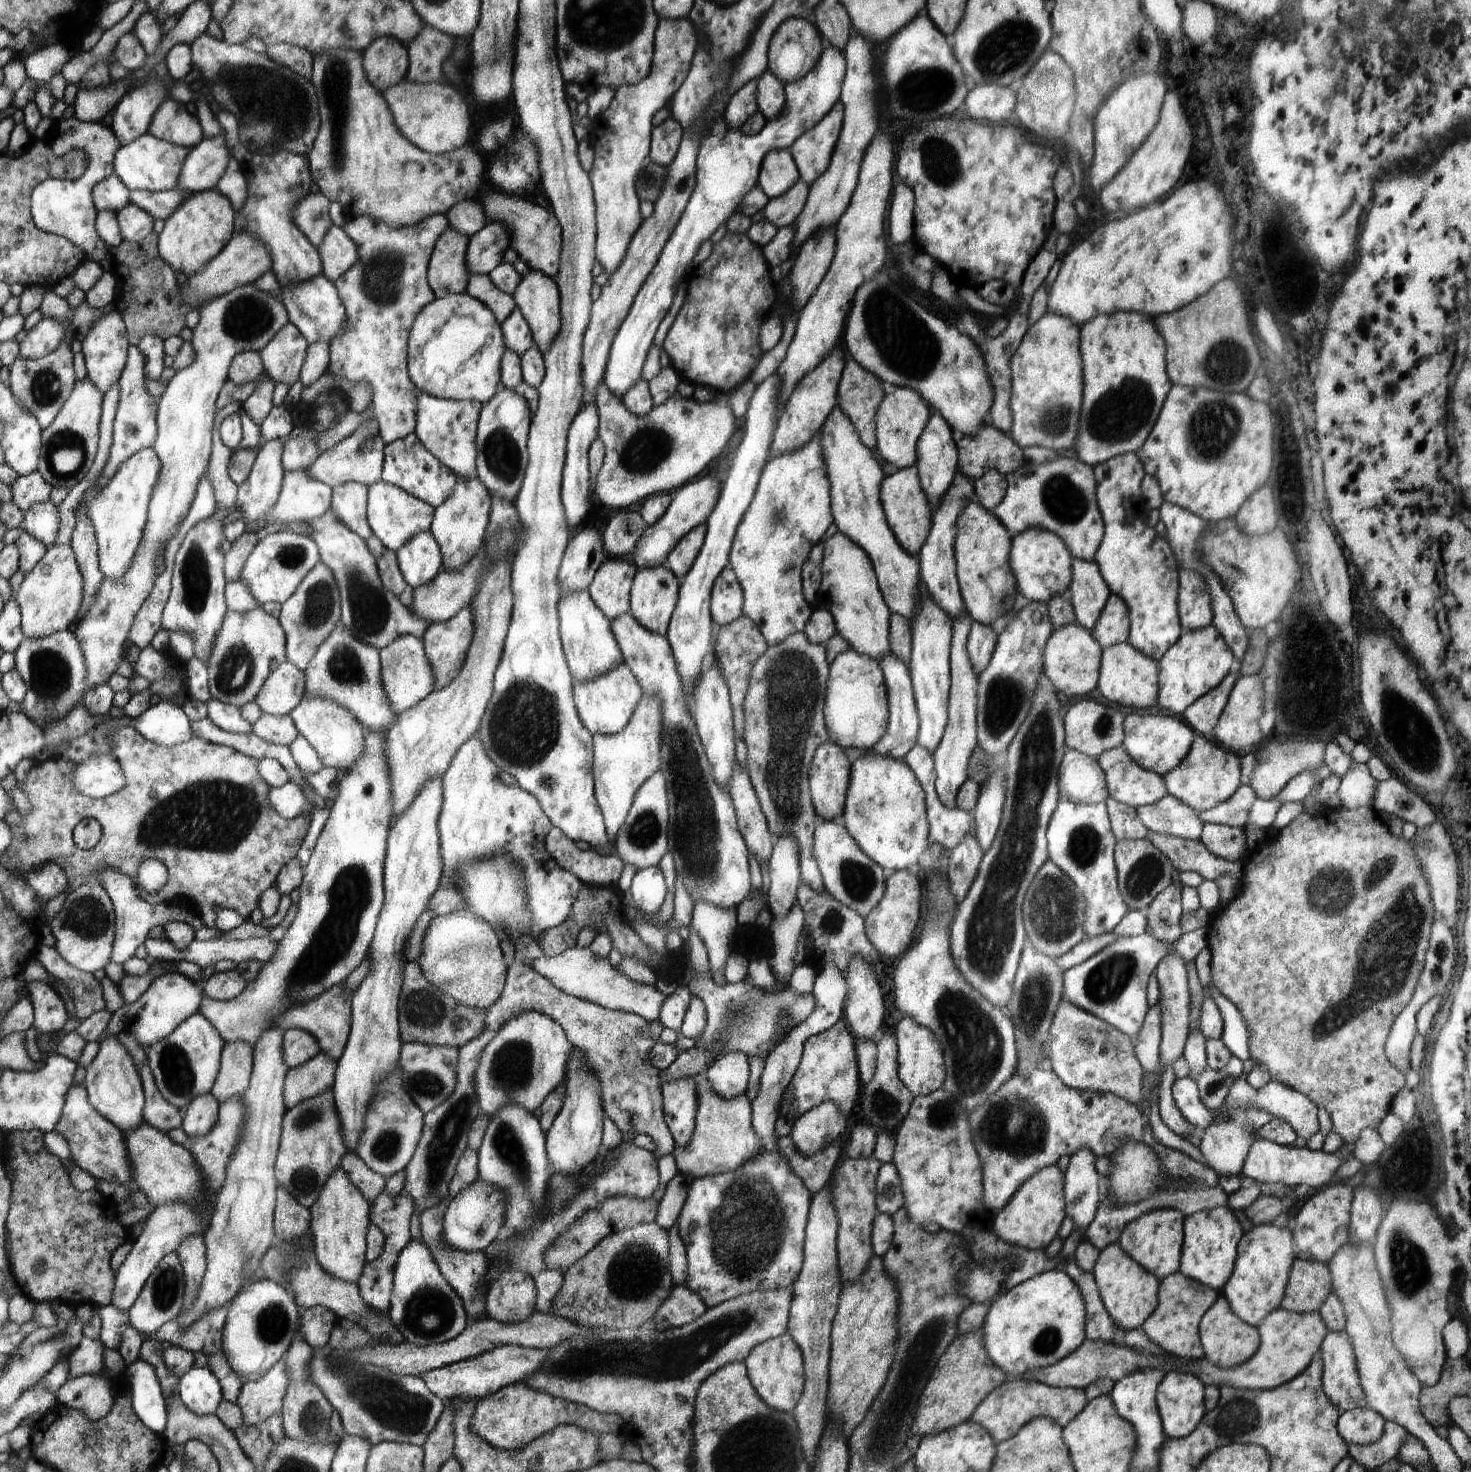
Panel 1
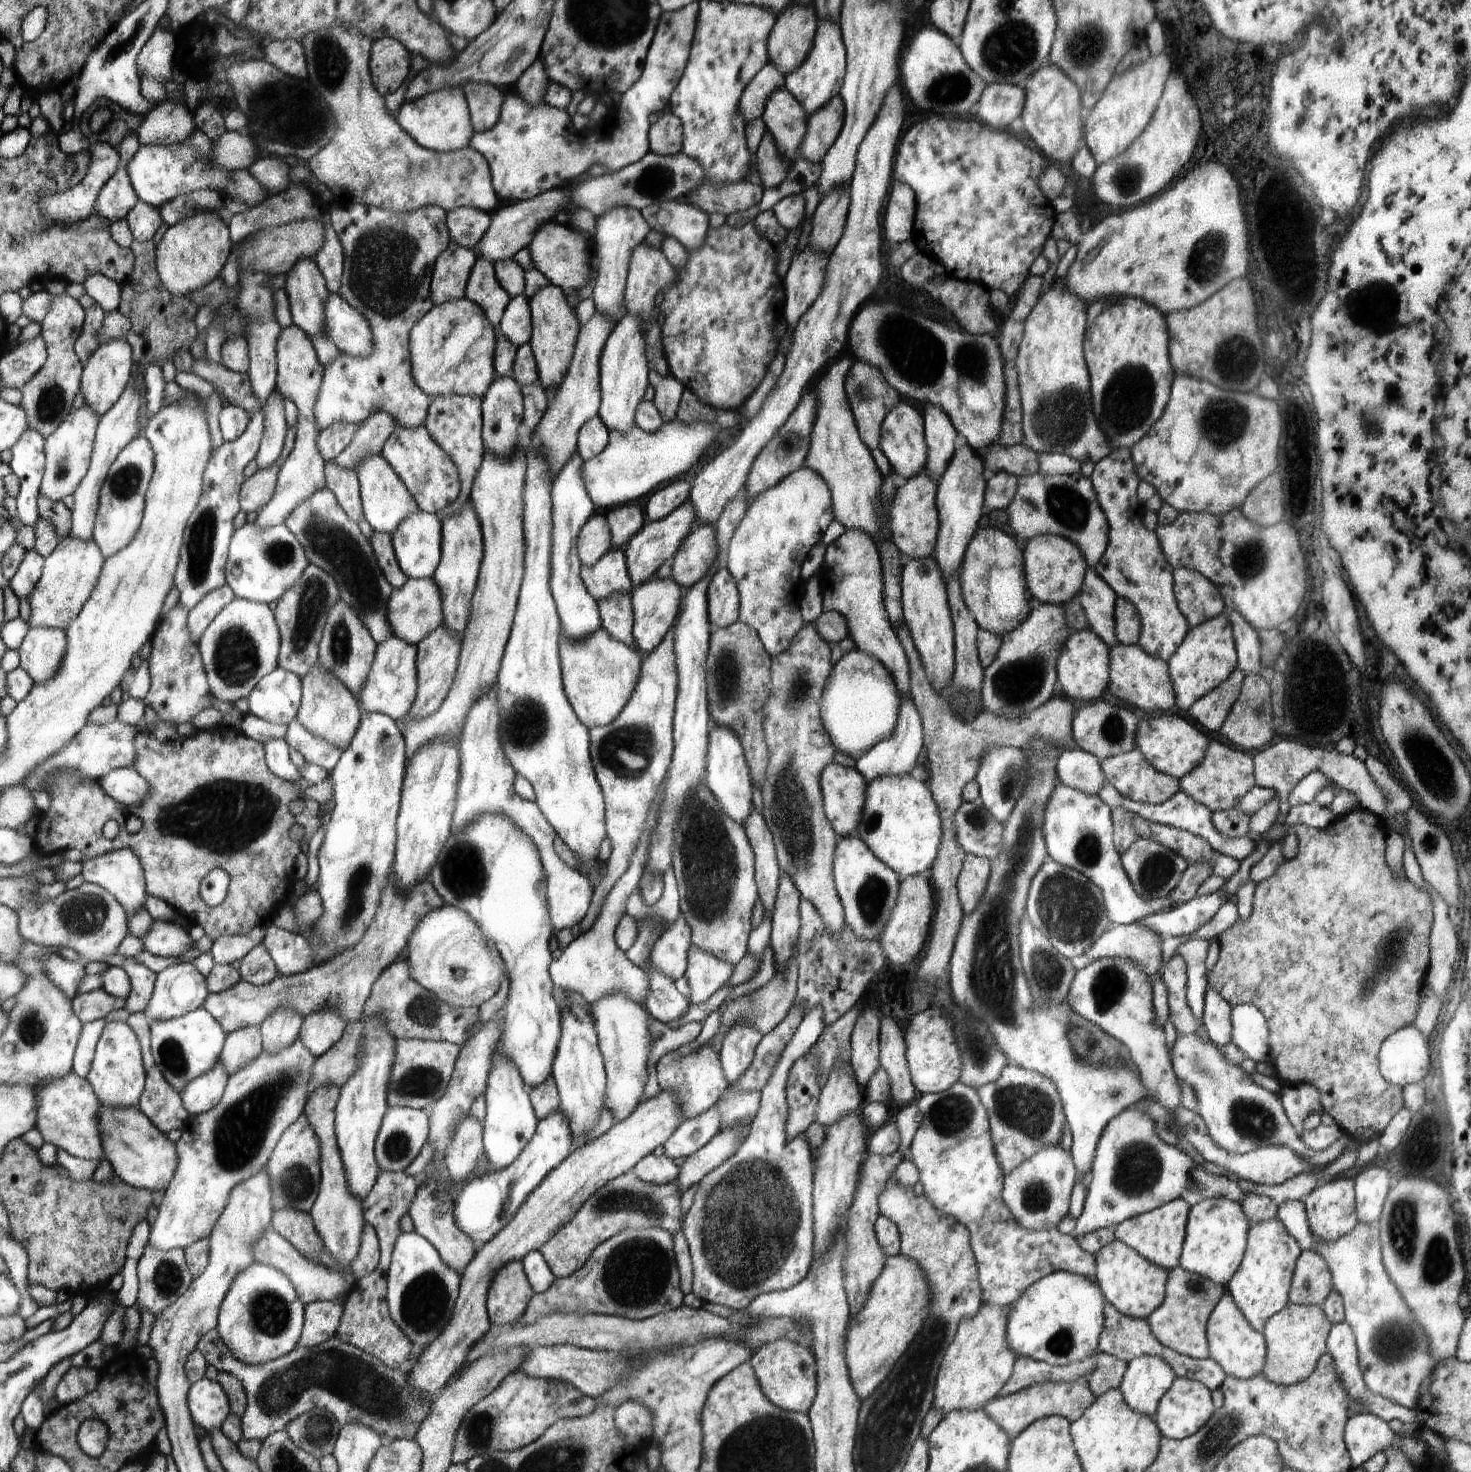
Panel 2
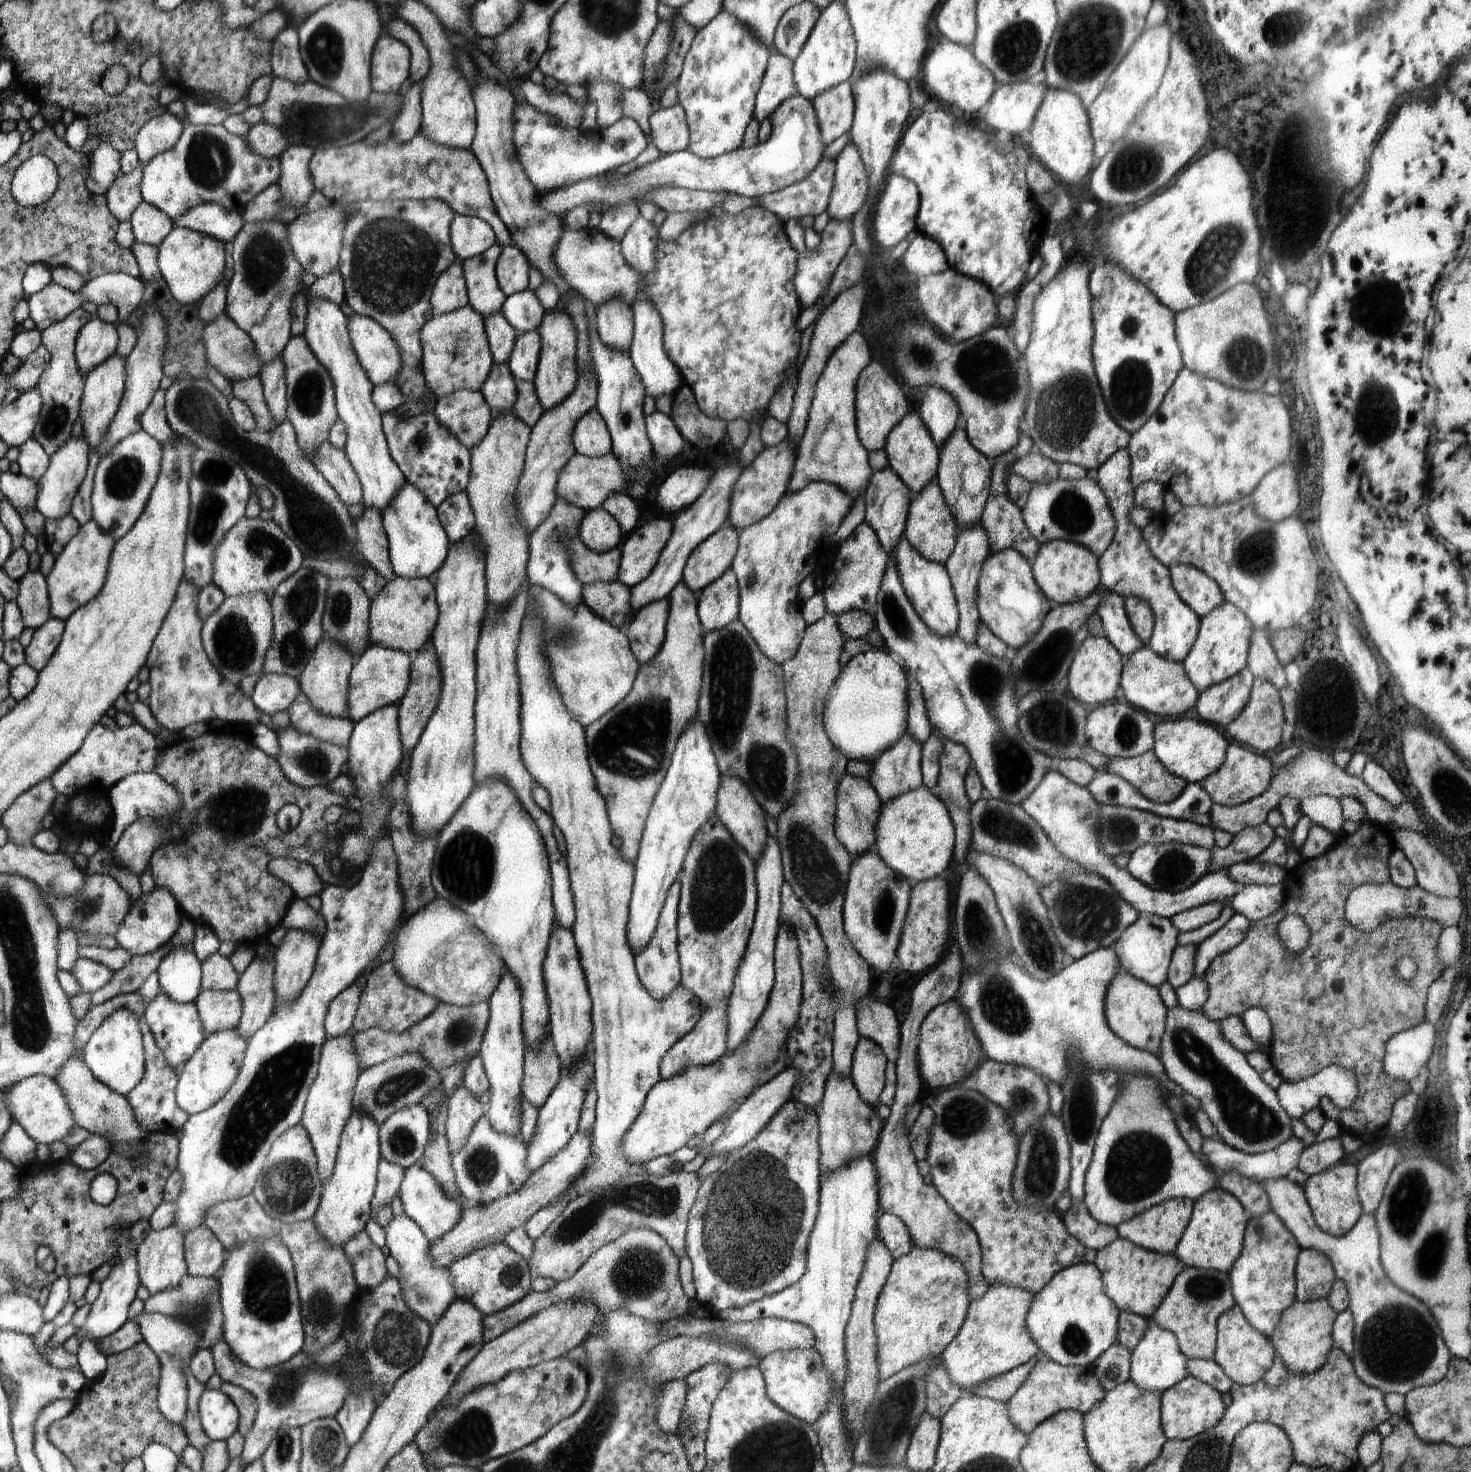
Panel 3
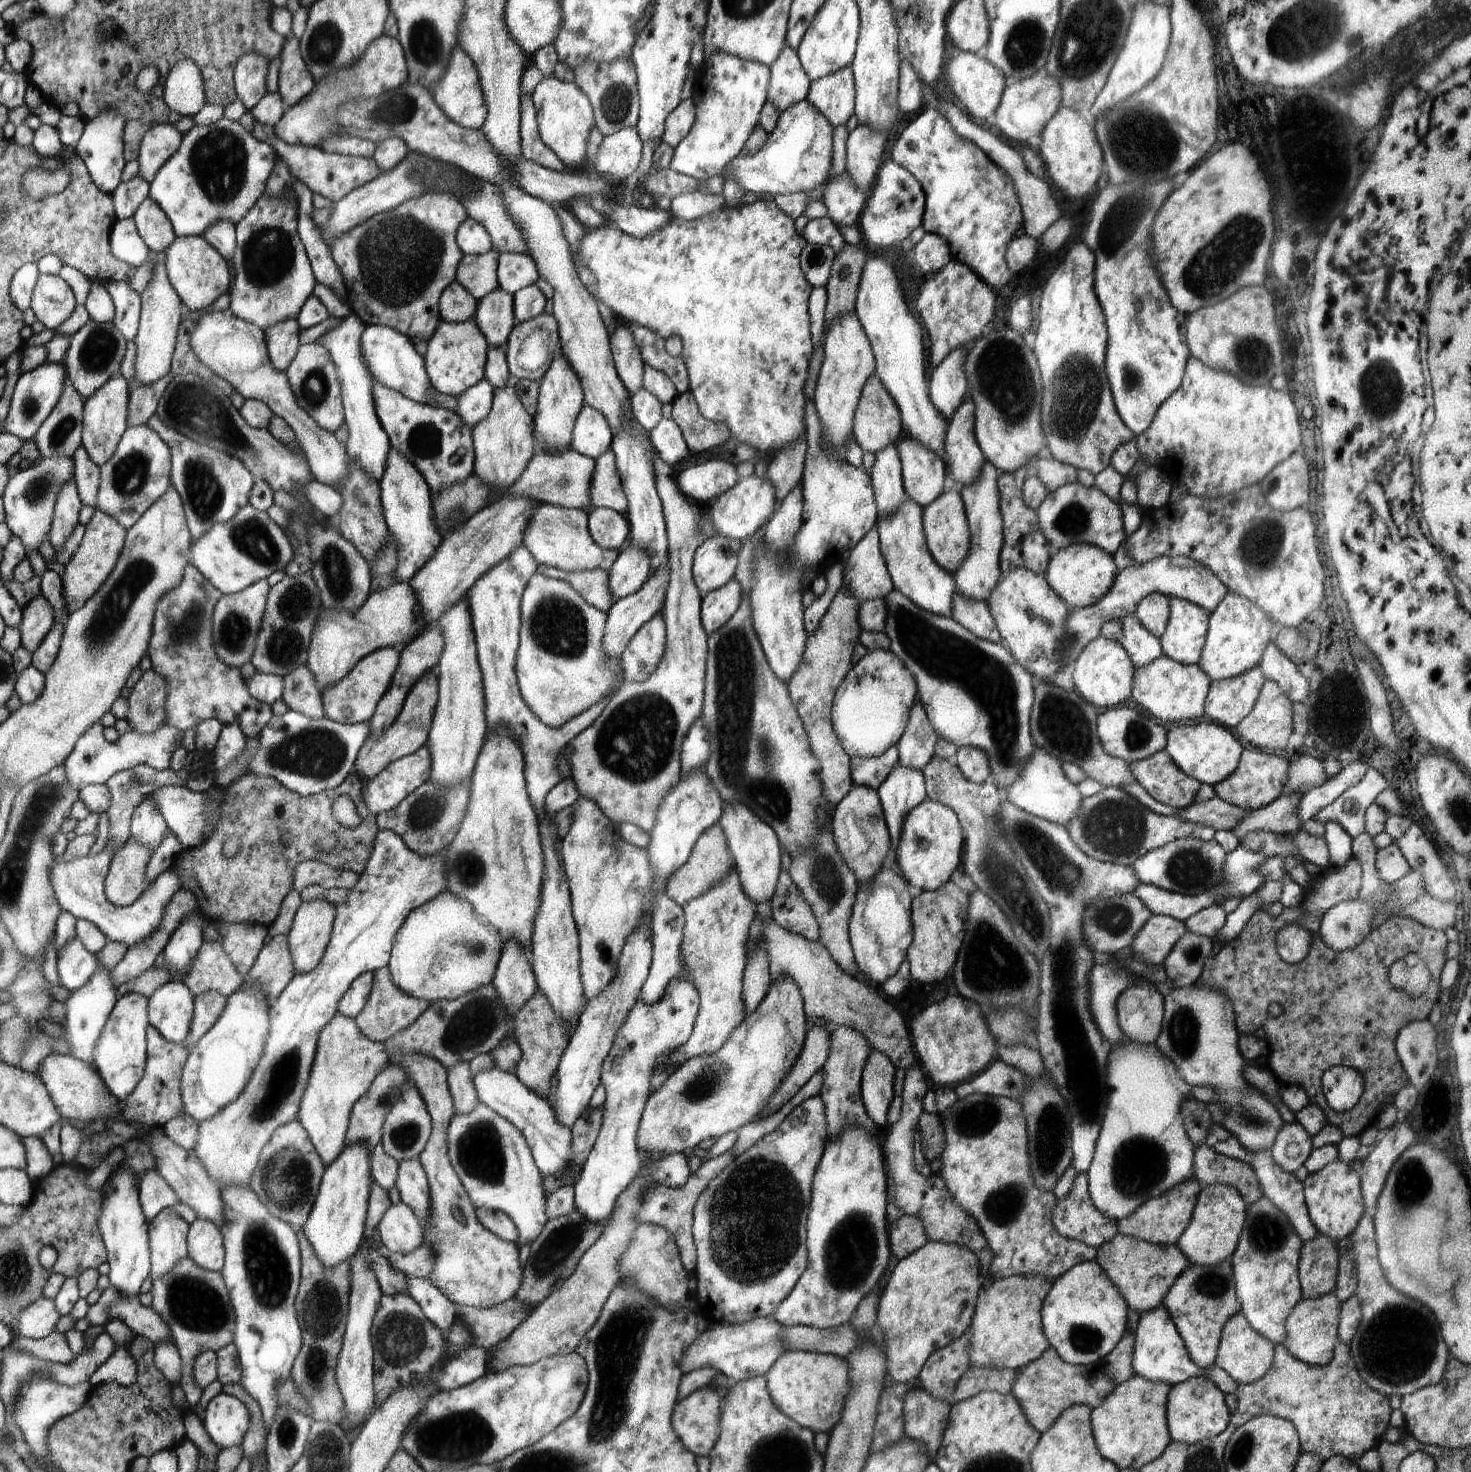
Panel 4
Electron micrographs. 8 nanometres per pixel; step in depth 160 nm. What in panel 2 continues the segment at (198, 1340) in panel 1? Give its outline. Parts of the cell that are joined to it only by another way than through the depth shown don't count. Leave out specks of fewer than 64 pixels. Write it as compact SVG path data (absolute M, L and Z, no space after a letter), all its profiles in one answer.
M216 1329L209 1330L198 1341L197 1350L202 1352L208 1365L217 1371L224 1371L237 1377L244 1385L247 1394L248 1408L241 1416L243 1438L247 1441L263 1441L268 1436L278 1431L284 1431L290 1422L305 1412L312 1411L314 1407L329 1410L341 1428L348 1423L368 1425L377 1432L382 1440L412 1439L415 1438L420 1423L425 1420L430 1412L433 1400L420 1399L414 1395L409 1383L407 1370L391 1369L381 1363L370 1353L361 1348L349 1345L336 1336L325 1340L317 1347L306 1348L298 1346L288 1354L264 1364L249 1365L238 1360L221 1340L221 1335Z

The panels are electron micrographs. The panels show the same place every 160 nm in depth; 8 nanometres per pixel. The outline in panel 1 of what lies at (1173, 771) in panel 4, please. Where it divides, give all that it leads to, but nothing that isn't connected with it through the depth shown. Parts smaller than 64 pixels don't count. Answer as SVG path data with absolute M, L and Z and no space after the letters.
M1120 745L1097 758L1105 774L1109 796L1137 809L1169 794L1163 776L1142 768Z

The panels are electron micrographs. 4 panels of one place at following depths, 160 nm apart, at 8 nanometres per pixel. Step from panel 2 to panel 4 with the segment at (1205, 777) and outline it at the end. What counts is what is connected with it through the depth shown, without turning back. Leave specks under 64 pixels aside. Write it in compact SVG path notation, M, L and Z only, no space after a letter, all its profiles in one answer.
M1244 748L1240 754L1238 768L1230 776L1226 776L1225 780L1214 784L1216 796L1227 804L1238 806L1242 810L1254 811L1264 808L1282 794L1284 782L1288 778L1288 768L1290 768L1290 761L1286 758L1280 758L1274 753Z

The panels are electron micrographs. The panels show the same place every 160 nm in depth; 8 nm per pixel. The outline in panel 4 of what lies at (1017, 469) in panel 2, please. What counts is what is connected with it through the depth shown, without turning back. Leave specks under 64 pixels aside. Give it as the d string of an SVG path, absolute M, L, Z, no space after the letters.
M1054 458L1036 459L1030 469L1030 473L1034 473L1036 478L1046 486L1047 490L1053 492L1064 486L1064 484L1072 484L1077 482L1076 467L1068 464L1063 464Z

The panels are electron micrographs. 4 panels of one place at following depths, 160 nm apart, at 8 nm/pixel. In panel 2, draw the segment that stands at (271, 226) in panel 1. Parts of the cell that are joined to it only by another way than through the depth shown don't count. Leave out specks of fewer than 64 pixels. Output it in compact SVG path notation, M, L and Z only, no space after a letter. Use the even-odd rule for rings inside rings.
M278 157L259 158L248 170L261 185L269 190L270 195L275 195L288 188L288 164L280 162ZM305 259L296 264L292 271L288 273L286 282L286 292L290 302L291 316L293 324L301 328L313 341L314 348L321 363L329 365L334 363L340 356L341 350L337 344L325 335L325 305L329 300L330 292L325 284L325 277L322 276L321 269L317 267L315 259Z

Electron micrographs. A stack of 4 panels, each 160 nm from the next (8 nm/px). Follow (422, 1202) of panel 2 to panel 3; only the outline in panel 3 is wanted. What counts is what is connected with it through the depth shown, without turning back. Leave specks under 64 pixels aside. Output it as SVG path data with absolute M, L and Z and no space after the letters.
M416 1163L412 1167L405 1169L399 1197L404 1212L421 1226L430 1243L446 1234L461 1217L462 1208L445 1195L433 1174L430 1174L424 1167L420 1167Z

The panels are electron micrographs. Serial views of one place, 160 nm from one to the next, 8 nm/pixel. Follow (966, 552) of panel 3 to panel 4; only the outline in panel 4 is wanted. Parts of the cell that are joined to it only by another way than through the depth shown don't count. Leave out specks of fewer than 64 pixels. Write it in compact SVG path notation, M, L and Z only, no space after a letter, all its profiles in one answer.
M985 461L978 480L974 480L970 486L963 486L960 493L970 532L970 552L966 560L962 560L960 568L951 575L956 593L970 600L986 601L1001 578L999 557L1003 542L1003 522L998 506L998 484L996 484L999 474L1000 472L990 462Z

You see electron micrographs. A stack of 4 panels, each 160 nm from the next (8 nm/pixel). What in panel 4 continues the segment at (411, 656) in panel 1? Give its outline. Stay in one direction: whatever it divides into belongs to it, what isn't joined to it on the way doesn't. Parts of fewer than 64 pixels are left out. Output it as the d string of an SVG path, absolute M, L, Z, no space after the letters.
M387 647L372 652L358 663L349 675L344 676L328 688L321 690L322 705L326 716L339 724L360 724L373 719L374 712L377 711L377 704L385 697L386 692L393 684L393 678L397 674L401 664L401 654L399 649Z

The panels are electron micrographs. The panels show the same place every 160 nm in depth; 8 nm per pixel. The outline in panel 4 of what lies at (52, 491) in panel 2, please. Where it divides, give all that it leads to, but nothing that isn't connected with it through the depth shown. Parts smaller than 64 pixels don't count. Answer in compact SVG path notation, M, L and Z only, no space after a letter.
M75 478L64 486L58 494L57 503L54 504L53 527L50 528L50 544L54 551L62 550L66 540L73 535L74 528L79 524L79 513L82 504L78 497Z

